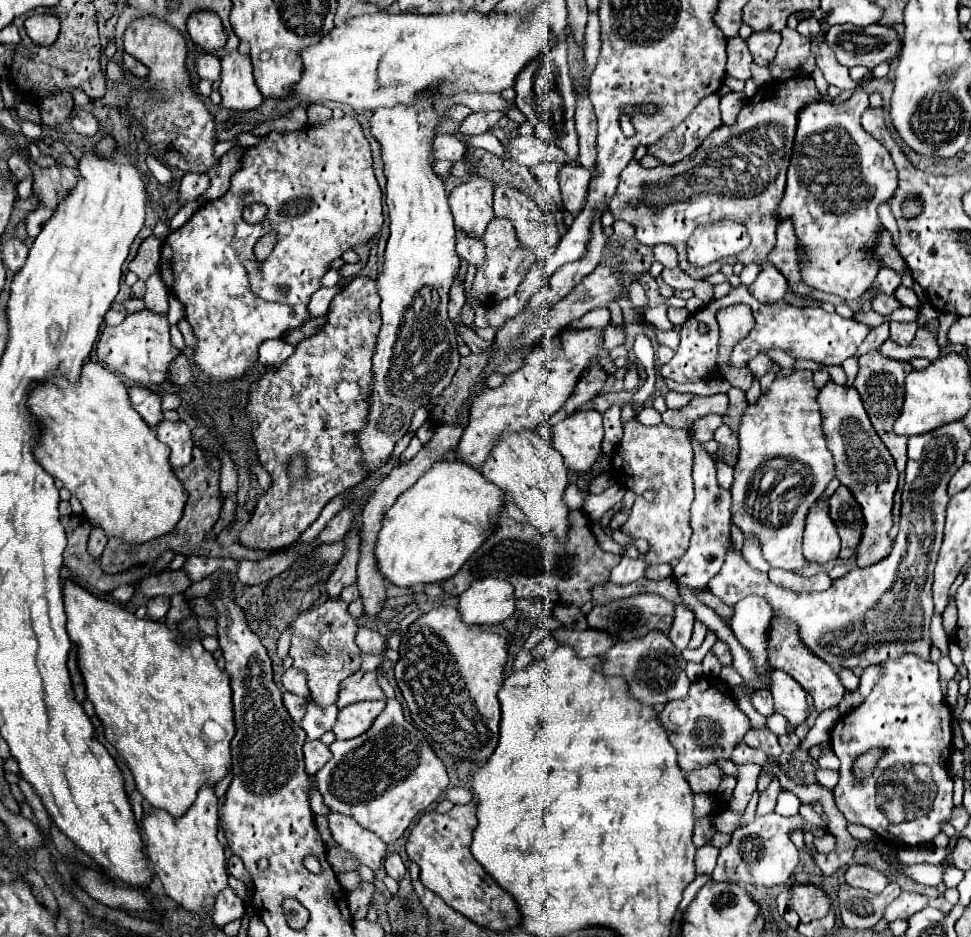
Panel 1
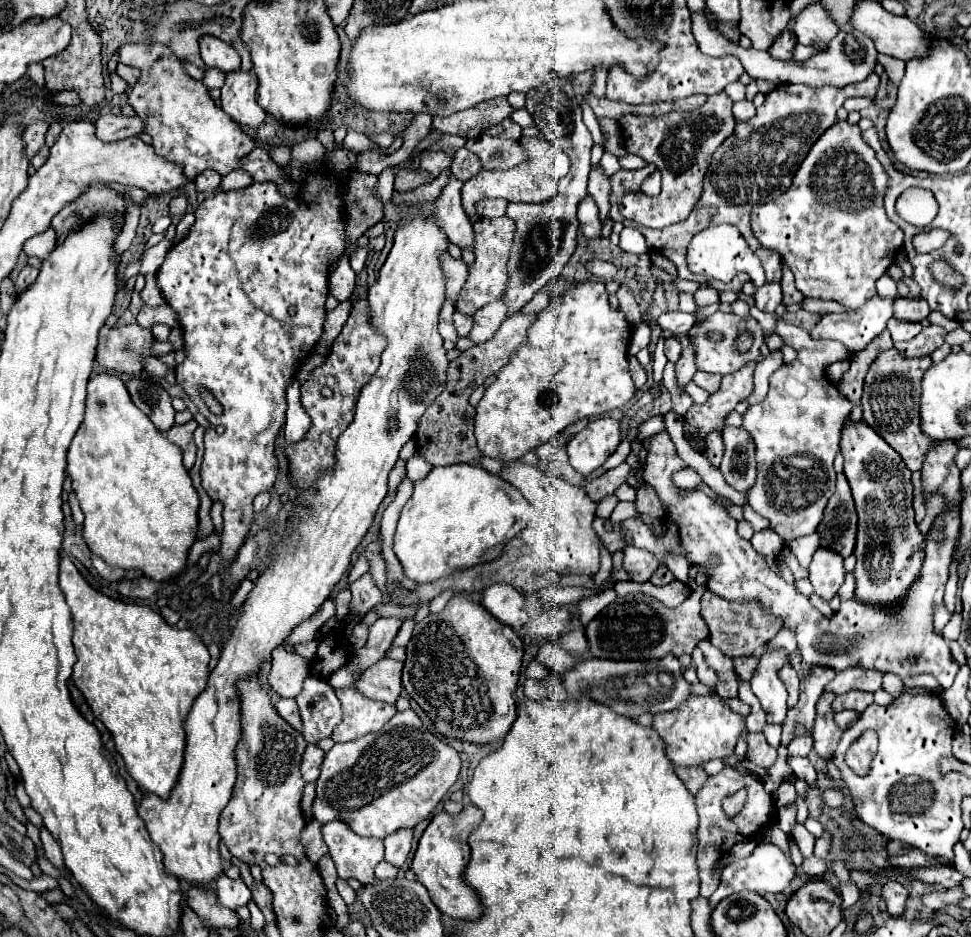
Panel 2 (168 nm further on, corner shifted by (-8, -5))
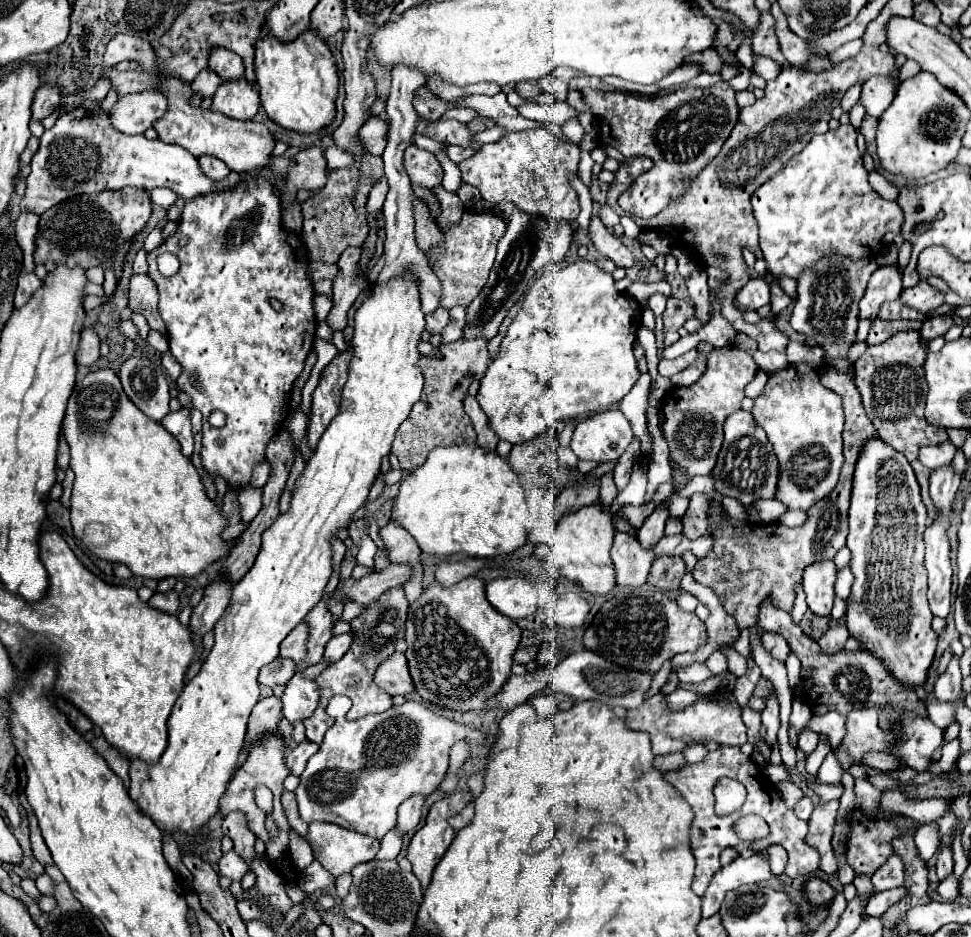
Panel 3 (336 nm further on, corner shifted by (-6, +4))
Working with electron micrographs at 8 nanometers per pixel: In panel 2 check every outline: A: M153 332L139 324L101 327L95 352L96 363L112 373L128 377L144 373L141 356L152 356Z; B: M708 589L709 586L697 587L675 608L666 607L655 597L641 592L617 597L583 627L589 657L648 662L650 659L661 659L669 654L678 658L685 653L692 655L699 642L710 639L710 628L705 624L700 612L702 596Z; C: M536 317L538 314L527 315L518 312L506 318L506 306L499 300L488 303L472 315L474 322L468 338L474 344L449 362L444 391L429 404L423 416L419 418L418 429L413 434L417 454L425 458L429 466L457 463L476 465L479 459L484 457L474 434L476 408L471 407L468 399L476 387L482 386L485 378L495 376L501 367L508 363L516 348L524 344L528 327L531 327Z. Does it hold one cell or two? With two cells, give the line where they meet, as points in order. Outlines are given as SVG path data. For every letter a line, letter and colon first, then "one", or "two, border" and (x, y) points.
A: one
B: one
C: two, border (505, 317), (489, 338), (474, 344)

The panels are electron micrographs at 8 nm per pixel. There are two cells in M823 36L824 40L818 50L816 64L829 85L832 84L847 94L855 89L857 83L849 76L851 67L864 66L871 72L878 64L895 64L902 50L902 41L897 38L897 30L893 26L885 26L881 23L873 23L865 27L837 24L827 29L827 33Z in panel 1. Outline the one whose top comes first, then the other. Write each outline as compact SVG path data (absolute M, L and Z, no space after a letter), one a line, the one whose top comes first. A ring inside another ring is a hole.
M873 23L865 27L837 24L827 29L827 33L823 36L826 46L835 53L837 61L847 68L859 65L871 72L878 64L895 64L902 50L902 41L897 38L897 30L893 26L885 26L881 23Z
M823 40L816 56L817 66L823 72L823 77L829 85L836 86L841 92L851 92L856 87L856 81L849 76L849 69L847 66L841 65L835 53L826 46L826 41Z

